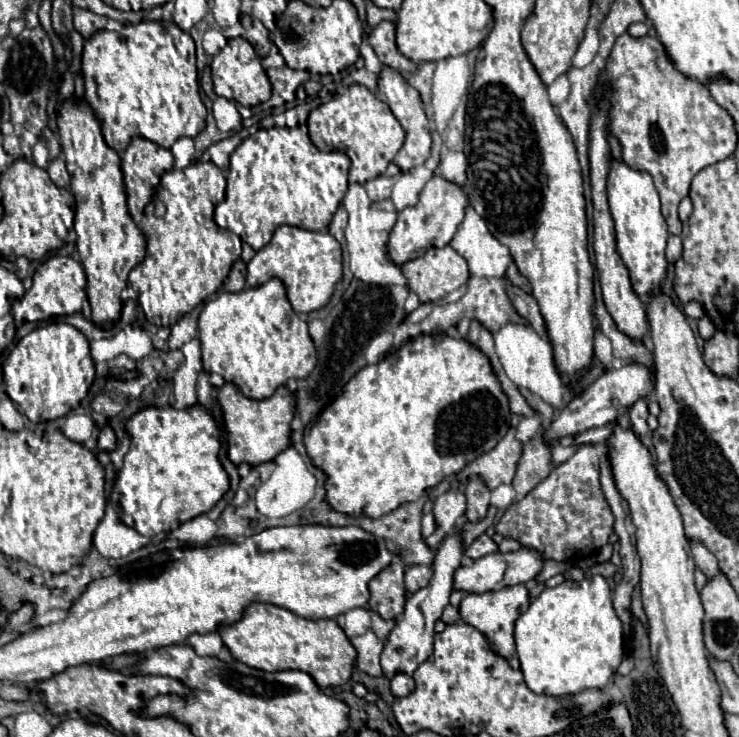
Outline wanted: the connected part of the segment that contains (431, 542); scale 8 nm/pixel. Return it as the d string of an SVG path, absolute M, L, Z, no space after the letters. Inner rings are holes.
M447 490L445 494L437 496L433 504L433 516L437 522L437 530L427 538L427 546L435 550L441 544L441 540L455 530L463 514L465 514L465 494L461 490Z

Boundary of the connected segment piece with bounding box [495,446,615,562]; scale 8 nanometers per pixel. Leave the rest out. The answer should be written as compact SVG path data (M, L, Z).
M593 446L579 450L537 484L523 500L511 504L495 526L503 538L513 538L525 548L541 552L543 560L573 560L591 556L607 544L613 534L613 514L599 484L599 456Z

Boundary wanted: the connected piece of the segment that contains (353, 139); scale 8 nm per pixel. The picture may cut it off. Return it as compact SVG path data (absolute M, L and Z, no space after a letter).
M342 86L337 93L343 93L345 89L347 94L337 94L327 104L321 104L309 114L309 138L323 152L343 150L351 158L349 182L363 184L367 180L381 176L387 170L389 162L403 146L405 132L399 120L389 110L389 106L383 100L379 100L373 92L369 92L365 86Z

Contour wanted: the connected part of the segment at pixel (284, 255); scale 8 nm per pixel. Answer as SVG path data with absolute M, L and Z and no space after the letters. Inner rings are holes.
M279 226L271 242L265 248L257 250L247 264L249 286L259 286L271 278L279 278L287 286L287 296L295 312L309 314L313 310L319 310L329 302L333 286L343 278L341 246L329 232L311 232L293 226Z

